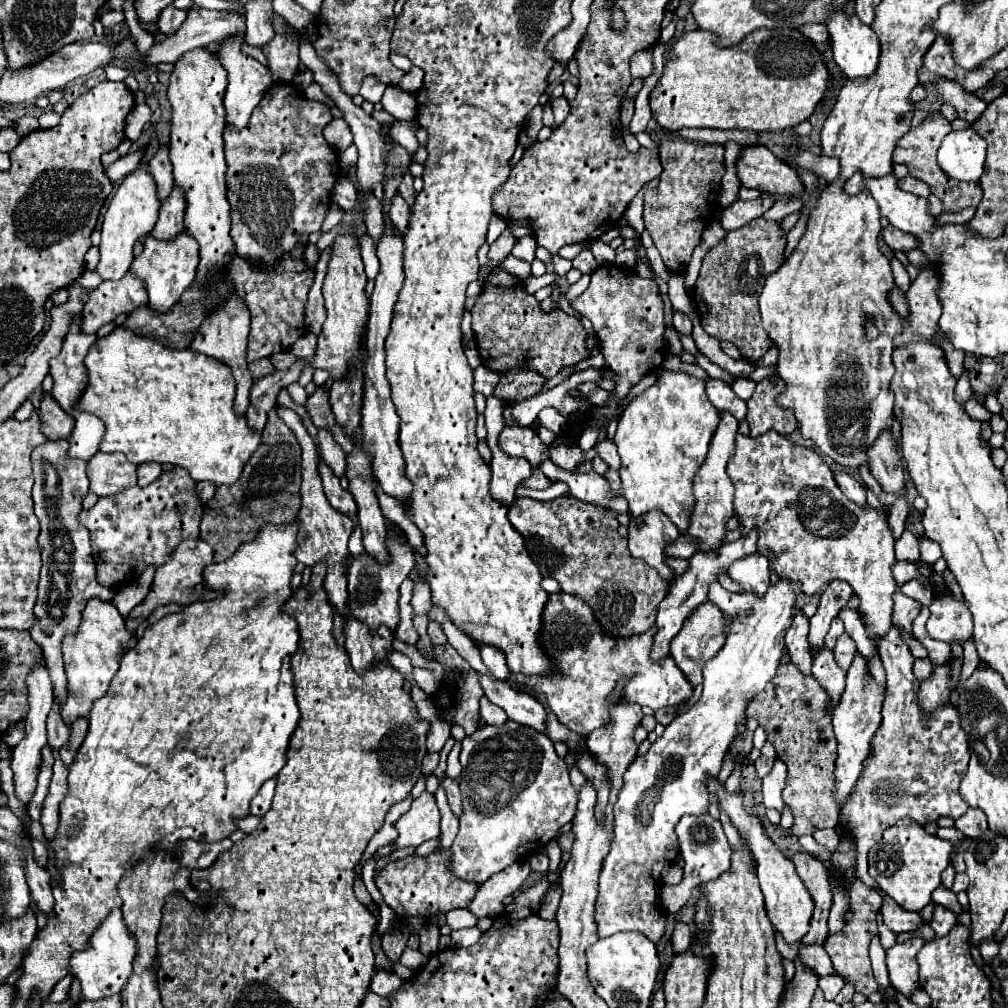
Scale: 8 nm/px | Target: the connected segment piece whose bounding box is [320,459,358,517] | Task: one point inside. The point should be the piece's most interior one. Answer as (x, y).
(341, 500)

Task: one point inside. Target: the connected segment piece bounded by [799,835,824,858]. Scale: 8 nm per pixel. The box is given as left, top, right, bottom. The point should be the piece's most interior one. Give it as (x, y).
(809, 845)

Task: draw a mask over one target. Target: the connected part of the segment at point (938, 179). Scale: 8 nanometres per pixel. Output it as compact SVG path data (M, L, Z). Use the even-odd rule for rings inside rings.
M934 111L930 113L916 129L910 129L896 145L894 149L894 163L902 163L902 155L910 155L908 159L908 171L914 179L922 179L930 191L942 199L946 211L950 213L956 213L956 211L962 211L966 207L976 207L982 199L982 191L980 191L980 183L964 183L964 181L958 181L958 179L952 179L948 177L940 165L936 163L936 151L942 143L942 139L950 133L950 121L946 117L942 117L942 113Z

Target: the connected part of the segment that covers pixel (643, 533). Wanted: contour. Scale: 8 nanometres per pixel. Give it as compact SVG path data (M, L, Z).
M650 511L648 515L644 515L644 523L640 523L640 527L632 527L632 517L630 517L628 549L630 549L632 557L646 561L666 581L672 581L674 573L664 563L666 555L662 551L678 535L680 535L678 527L666 515L660 515L660 511Z

